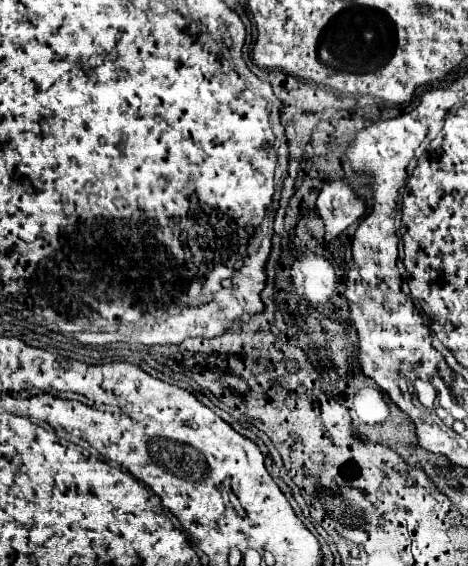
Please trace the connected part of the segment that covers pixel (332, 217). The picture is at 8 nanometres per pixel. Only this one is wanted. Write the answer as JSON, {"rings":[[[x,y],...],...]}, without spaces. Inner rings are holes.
{"rings":[[[332,180],[324,184],[316,200],[316,212],[326,224],[326,240],[334,240],[350,224],[360,220],[364,210],[366,202],[346,180]]]}

